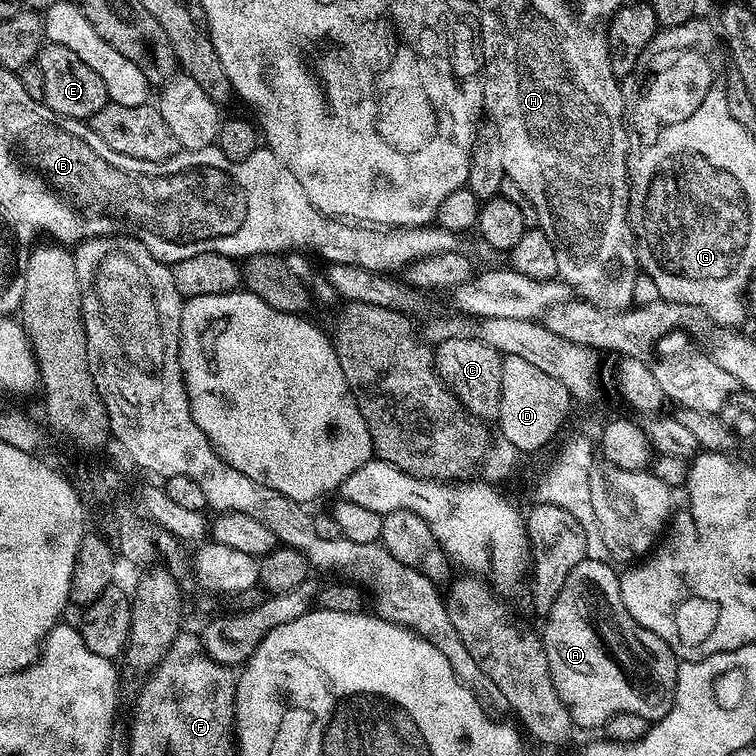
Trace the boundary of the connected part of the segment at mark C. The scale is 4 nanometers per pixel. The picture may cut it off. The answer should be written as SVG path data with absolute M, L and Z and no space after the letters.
M472 337L446 338L434 348L434 363L441 382L458 398L464 409L481 422L495 421L500 414L501 359L500 353Z

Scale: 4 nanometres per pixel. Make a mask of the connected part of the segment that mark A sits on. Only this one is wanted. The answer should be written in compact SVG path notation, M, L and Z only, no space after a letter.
M587 558L578 562L543 617L550 678L577 729L599 729L614 714L642 714L655 722L670 711L676 693L678 657L658 634L630 618L622 602L620 577L612 567Z

